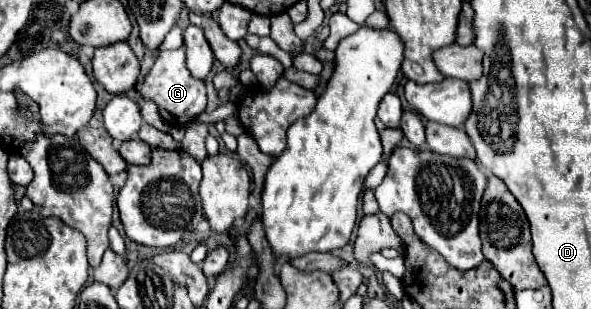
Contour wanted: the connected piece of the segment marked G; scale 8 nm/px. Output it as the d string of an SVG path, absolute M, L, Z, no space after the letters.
M162 50L156 58L156 64L152 66L152 70L148 72L148 76L144 78L144 82L140 84L140 92L150 98L156 100L162 118L170 124L170 126L184 126L190 120L194 120L198 114L204 112L206 108L206 88L204 88L204 80L198 80L190 74L190 70L186 68L186 56L184 50Z

